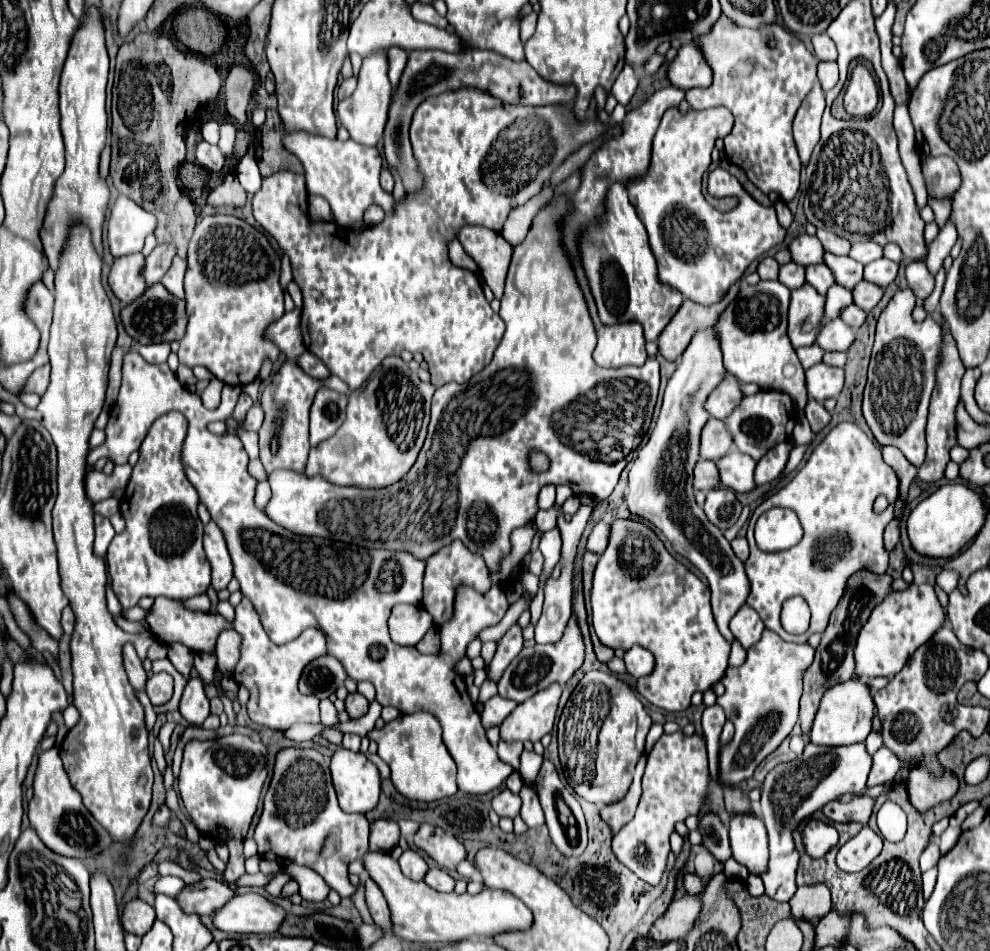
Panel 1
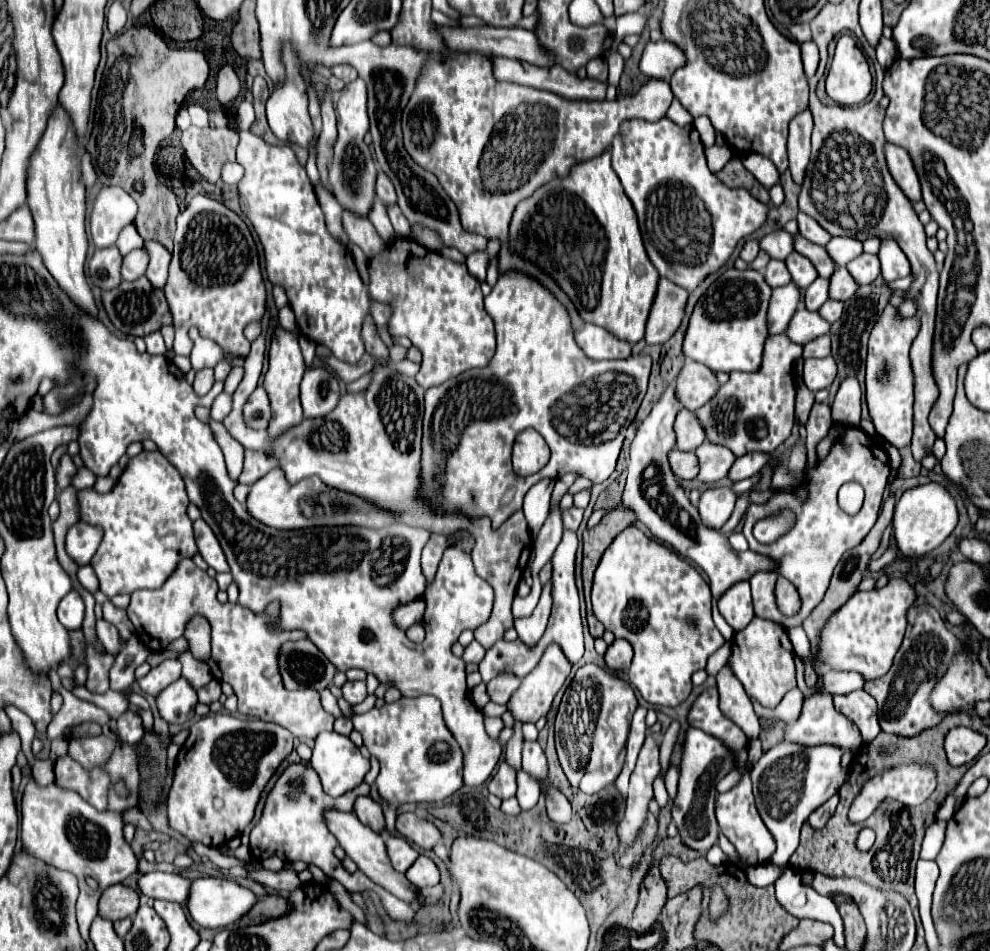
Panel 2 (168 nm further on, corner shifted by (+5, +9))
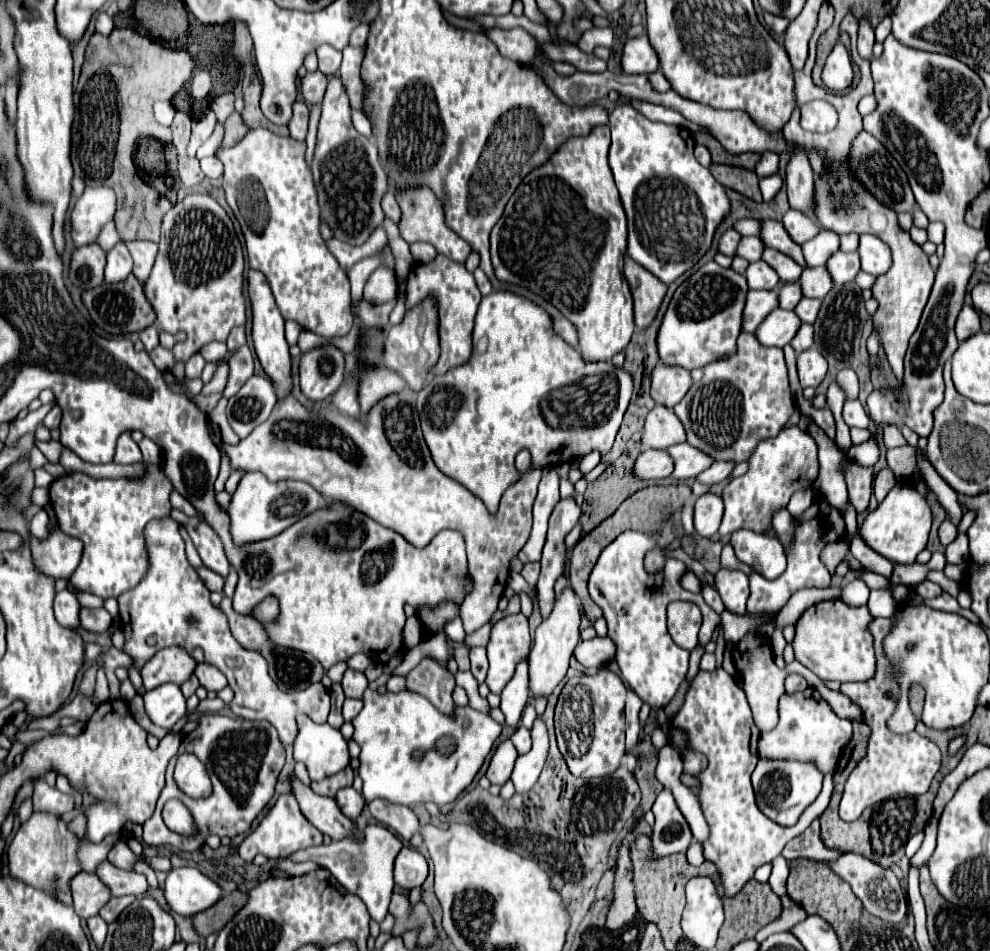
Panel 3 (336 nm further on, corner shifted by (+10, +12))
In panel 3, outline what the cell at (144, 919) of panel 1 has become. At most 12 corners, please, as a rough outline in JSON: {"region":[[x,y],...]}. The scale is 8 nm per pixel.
{"region":[[96,874],[72,880],[76,914],[96,916],[108,904],[110,888]]}

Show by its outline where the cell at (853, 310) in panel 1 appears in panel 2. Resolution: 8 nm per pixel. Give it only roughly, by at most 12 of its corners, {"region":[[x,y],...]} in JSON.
{"region":[[829,299],[819,313],[829,323],[843,313],[843,303]]}

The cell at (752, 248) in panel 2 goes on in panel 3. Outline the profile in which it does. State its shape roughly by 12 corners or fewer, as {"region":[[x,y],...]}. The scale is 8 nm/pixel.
{"region":[[726,230],[720,238],[722,254],[734,258],[740,244],[736,230]]}

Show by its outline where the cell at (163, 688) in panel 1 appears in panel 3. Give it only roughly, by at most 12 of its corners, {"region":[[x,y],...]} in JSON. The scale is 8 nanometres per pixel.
{"region":[[184,648],[156,652],[140,668],[144,688],[186,682],[196,662]]}

